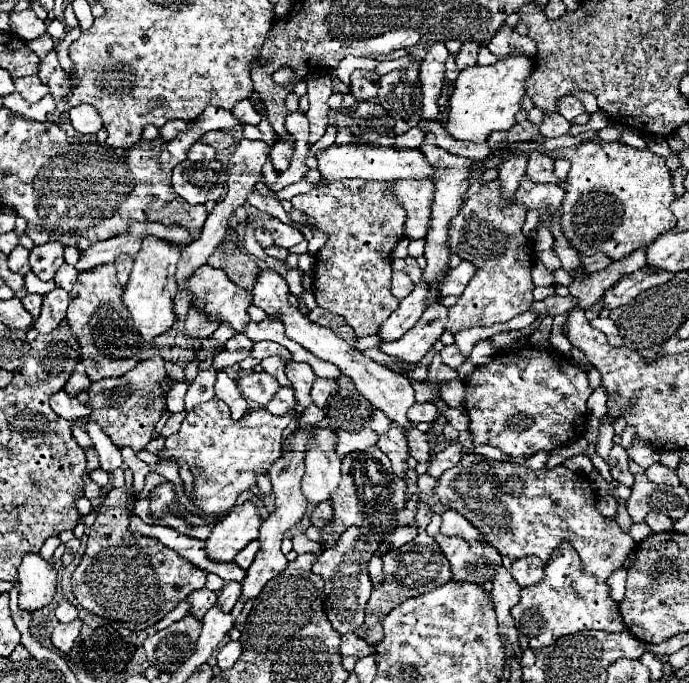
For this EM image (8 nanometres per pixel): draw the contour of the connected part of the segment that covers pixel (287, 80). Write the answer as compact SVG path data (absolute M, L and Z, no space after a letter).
M289 66L277 68L277 70L273 72L273 82L275 82L275 84L279 84L279 86L293 84L293 82L295 82L295 72L293 72Z

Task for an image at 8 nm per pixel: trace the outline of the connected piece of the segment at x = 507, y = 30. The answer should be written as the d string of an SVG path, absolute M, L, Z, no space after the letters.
M503 24L497 30L497 34L493 36L493 40L487 44L487 48L489 48L491 54L495 54L499 58L507 58L507 56L511 56L517 50L523 52L523 54L527 54L527 56L535 56L537 54L535 52L537 50L535 42L529 36L523 36L523 34L515 32L515 28L511 28L507 24Z

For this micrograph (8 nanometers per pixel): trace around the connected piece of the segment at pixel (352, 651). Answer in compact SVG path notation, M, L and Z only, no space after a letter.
M349 632L349 634L341 634L341 646L339 646L343 656L355 656L355 658L363 658L373 654L373 646L367 644L363 638L359 638L357 634Z

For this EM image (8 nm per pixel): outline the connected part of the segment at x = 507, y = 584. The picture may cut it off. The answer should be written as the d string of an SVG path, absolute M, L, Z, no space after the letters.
M501 568L493 578L493 590L491 590L489 596L491 596L491 602L493 602L493 610L495 610L495 616L497 616L499 630L507 638L511 656L515 660L521 660L521 654L523 654L521 648L519 648L519 642L517 642L517 628L515 628L515 622L513 622L513 616L511 616L511 608L515 604L519 604L519 600L521 600L519 592L521 592L519 584L511 578L511 574L505 568Z

